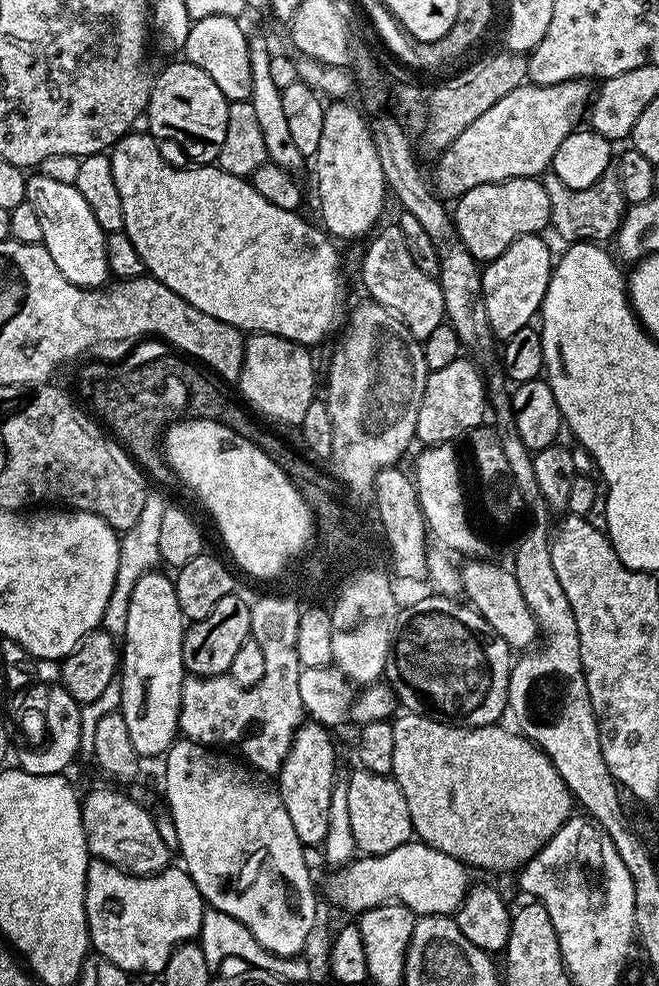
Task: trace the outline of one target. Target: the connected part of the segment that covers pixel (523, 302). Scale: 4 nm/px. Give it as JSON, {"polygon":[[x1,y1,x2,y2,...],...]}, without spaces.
{"polygon":[[543,235,523,236,514,241,498,258,487,261,481,271,481,294,484,296,490,330,497,341,514,338,518,330,537,319,554,267,554,252,548,249]]}

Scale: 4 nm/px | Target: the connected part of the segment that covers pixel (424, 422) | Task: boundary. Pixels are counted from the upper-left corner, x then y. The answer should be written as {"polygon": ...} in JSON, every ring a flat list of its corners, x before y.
{"polygon":[[461,358,450,362,450,366,442,366,442,370,429,372,426,390,422,394,422,406,418,410,418,426,416,427,416,440,424,446,433,444,452,444,456,439,463,437,474,428,485,423,485,414,489,411,488,389,481,369,471,359]]}

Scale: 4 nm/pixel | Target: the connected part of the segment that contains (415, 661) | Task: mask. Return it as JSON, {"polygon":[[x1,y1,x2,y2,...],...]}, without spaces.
{"polygon":[[431,595,414,601,409,608,407,605,400,614,400,631,397,632,396,640,392,644,392,655,386,669,387,683,395,692,399,707,410,712,417,712,420,716,437,720,443,724,457,724,459,728,477,728,478,726,497,723,501,719,499,716,508,708,508,683,514,663,513,649,509,648,508,643,502,638,502,634,498,634,480,617,480,613,475,608,464,602,459,604,461,601,451,596]]}

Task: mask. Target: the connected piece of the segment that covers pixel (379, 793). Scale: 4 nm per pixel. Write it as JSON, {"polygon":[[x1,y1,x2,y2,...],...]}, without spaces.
{"polygon":[[361,767,355,771,353,776,347,777,346,806,350,806,350,826,354,830,356,847,366,856,390,854,390,850,398,850,398,846,413,839,410,806,406,806,406,798,391,775,374,774]]}

